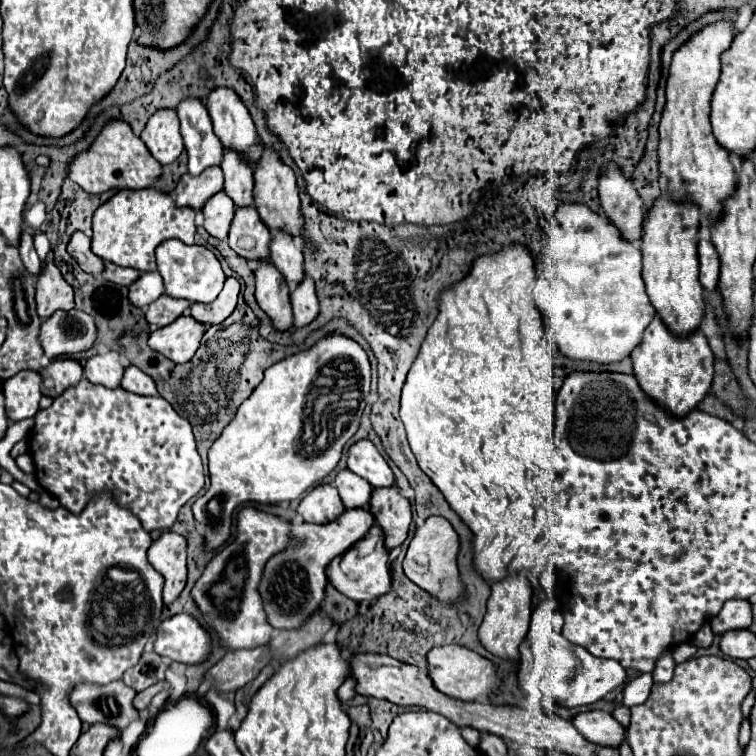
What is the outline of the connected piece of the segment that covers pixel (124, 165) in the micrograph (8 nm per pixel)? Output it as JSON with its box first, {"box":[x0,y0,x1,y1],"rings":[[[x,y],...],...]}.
{"box":[69,120,161,194],"rings":[[[113,120],[109,122],[103,132],[97,136],[95,144],[79,154],[69,168],[69,180],[81,186],[87,194],[103,194],[107,190],[141,190],[151,188],[157,178],[161,176],[161,164],[151,158],[149,150],[137,138],[127,122]]]}

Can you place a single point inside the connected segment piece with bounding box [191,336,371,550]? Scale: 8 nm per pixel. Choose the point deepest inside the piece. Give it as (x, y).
(290, 434)

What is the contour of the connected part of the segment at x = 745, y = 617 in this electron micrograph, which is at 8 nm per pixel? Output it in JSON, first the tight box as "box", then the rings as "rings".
{"box":[711,600,753,634],"rings":[[[729,600],[721,608],[721,614],[711,620],[711,630],[715,634],[725,634],[725,630],[749,628],[753,622],[751,604],[747,600]]]}

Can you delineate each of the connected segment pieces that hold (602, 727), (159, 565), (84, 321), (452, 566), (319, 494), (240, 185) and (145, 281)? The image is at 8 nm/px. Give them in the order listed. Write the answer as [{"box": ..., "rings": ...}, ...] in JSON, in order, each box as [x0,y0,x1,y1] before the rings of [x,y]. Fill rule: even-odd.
[{"box":[573,710,627,748],"rings":[[[591,710],[591,712],[575,716],[573,726],[577,726],[577,730],[589,742],[595,742],[599,746],[619,748],[627,740],[625,728],[611,714],[601,710]]]},{"box":[149,532,187,604],"rings":[[[163,532],[149,548],[149,564],[165,576],[163,600],[171,604],[179,598],[187,582],[187,564],[185,564],[187,540],[175,532]]]},{"box":[41,310,97,360],"rings":[[[59,310],[53,318],[47,318],[41,324],[41,344],[45,346],[45,356],[55,360],[59,356],[69,356],[93,348],[97,338],[95,320],[81,312]]]},{"box":[403,516,463,602],"rings":[[[429,516],[417,530],[409,544],[407,556],[403,560],[405,574],[411,582],[415,582],[419,588],[427,590],[435,598],[441,598],[443,602],[457,602],[463,598],[461,590],[461,578],[457,572],[457,552],[459,552],[459,538],[453,526],[441,518],[441,516]]]},{"box":[297,484,345,524],"rings":[[[319,484],[305,498],[299,502],[297,512],[303,516],[305,522],[311,524],[327,524],[333,522],[345,508],[341,506],[341,498],[337,488],[331,484]]]},{"box":[221,154,253,206],"rings":[[[225,154],[221,170],[225,174],[223,190],[235,202],[235,206],[253,206],[253,170],[249,170],[249,166],[241,166],[235,154]]]},{"box":[129,272,163,308],"rings":[[[157,272],[141,274],[131,286],[129,286],[129,302],[137,308],[149,306],[155,298],[163,294],[163,282]]]}]

